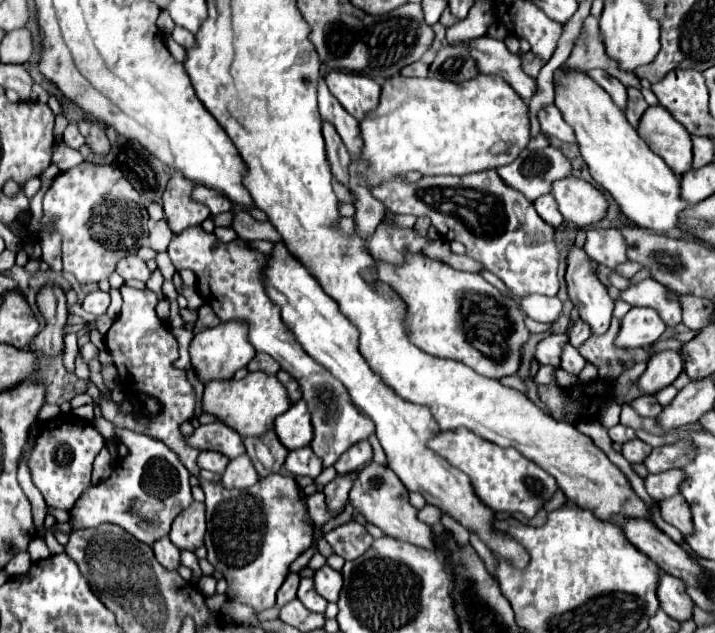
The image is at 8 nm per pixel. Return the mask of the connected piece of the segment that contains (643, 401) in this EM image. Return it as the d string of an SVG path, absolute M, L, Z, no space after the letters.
M641 396L641 398L637 398L637 400L631 402L631 408L633 408L639 416L651 416L651 418L659 416L659 412L661 412L661 406L657 404L655 396Z

